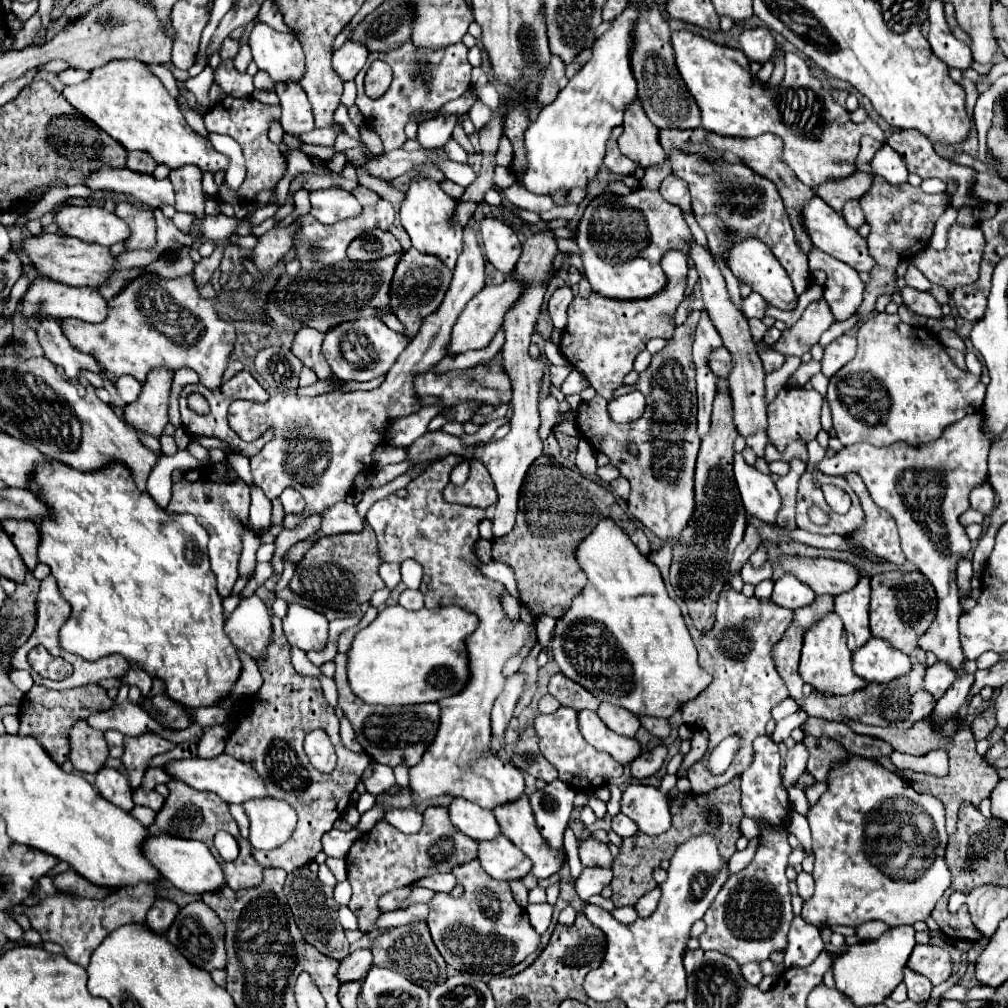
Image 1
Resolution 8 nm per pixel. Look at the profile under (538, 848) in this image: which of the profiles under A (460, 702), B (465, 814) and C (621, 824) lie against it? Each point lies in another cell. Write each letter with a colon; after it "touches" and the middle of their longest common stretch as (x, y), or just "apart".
A: touches (508, 803)
B: touches (497, 821)
C: apart

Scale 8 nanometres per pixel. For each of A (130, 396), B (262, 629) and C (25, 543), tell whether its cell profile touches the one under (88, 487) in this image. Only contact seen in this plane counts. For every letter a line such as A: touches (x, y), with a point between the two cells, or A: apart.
A: apart
B: touches (227, 635)
C: touches (39, 541)

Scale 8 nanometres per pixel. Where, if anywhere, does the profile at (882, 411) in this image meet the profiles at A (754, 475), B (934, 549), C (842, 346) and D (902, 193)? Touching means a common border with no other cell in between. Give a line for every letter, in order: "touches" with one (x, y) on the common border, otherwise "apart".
A: apart
B: touches (912, 444)
C: touches (851, 359)
D: touches (867, 317)

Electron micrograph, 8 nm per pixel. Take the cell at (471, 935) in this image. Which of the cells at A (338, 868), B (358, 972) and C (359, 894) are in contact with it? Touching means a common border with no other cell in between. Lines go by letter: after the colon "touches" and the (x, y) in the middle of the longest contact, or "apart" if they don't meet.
A: apart
B: apart
C: touches (463, 863)

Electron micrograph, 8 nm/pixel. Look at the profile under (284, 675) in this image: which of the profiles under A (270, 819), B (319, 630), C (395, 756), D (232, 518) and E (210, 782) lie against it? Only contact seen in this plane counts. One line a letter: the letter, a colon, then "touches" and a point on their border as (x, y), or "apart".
A: touches (292, 832)
B: touches (284, 633)
C: touches (368, 755)
D: apart
E: touches (253, 768)

